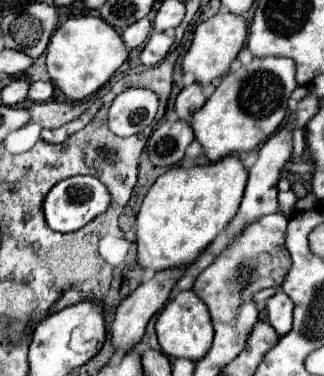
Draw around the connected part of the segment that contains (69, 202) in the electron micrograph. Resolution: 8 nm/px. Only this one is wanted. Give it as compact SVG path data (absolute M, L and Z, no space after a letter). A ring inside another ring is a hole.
M70 176L66 180L60 180L52 186L52 190L46 194L42 210L46 216L46 222L56 232L76 232L82 226L86 226L90 220L94 220L98 214L106 212L110 206L110 194L106 186L94 178L94 176Z

